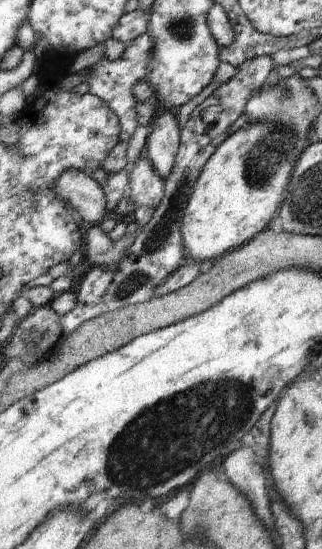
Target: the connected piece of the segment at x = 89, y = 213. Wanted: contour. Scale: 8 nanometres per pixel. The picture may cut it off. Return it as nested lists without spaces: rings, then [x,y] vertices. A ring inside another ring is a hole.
[[[66,170],[54,184],[54,192],[70,201],[83,224],[100,225],[106,216],[107,199],[103,186],[82,170]]]

